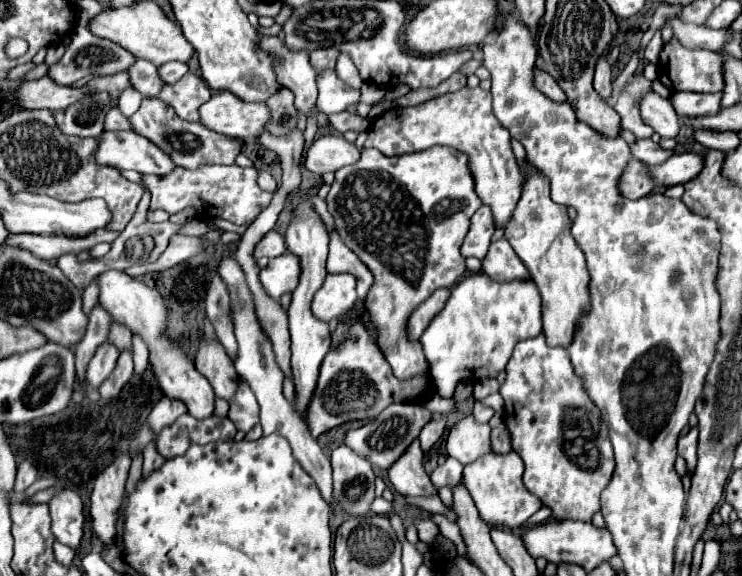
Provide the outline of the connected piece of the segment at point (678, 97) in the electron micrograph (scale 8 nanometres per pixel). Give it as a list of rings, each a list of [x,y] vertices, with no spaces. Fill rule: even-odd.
[[[671,92],[669,96],[679,118],[701,118],[719,112],[721,94],[695,94],[695,92]]]

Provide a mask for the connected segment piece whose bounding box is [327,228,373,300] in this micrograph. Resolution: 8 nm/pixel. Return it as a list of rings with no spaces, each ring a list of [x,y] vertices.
[[[329,230],[329,258],[327,258],[327,272],[337,274],[337,272],[349,272],[357,278],[357,294],[363,300],[367,290],[373,284],[373,274],[369,268],[355,256],[351,248],[345,246],[337,230]]]

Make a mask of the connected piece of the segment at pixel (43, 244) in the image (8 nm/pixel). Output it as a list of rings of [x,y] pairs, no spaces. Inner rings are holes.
[[[97,230],[85,240],[81,238],[67,238],[67,236],[29,236],[29,234],[11,234],[9,242],[17,244],[19,248],[25,248],[33,252],[37,258],[43,260],[57,260],[63,254],[79,254],[81,250],[89,250],[101,242],[112,243],[120,232]]]

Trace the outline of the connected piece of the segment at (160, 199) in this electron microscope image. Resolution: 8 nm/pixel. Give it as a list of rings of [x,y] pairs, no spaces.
[[[235,164],[199,168],[197,172],[185,172],[183,168],[177,168],[169,176],[143,176],[141,186],[151,192],[151,208],[161,208],[169,214],[177,214],[183,208],[193,206],[197,208],[201,220],[225,218],[237,226],[251,224],[273,198],[271,192],[265,192],[257,186],[255,168],[241,168]]]

